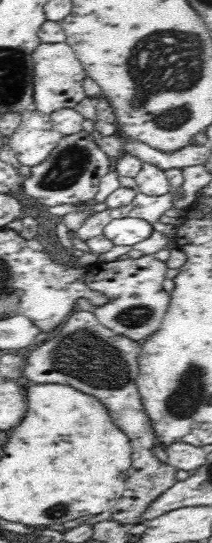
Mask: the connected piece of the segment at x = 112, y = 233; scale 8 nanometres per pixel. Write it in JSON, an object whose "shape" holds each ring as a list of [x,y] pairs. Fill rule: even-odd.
{"shape":[[[123,217],[114,219],[105,227],[105,238],[115,246],[133,246],[145,239],[149,239],[155,233],[153,225],[144,219],[136,217]]]}

